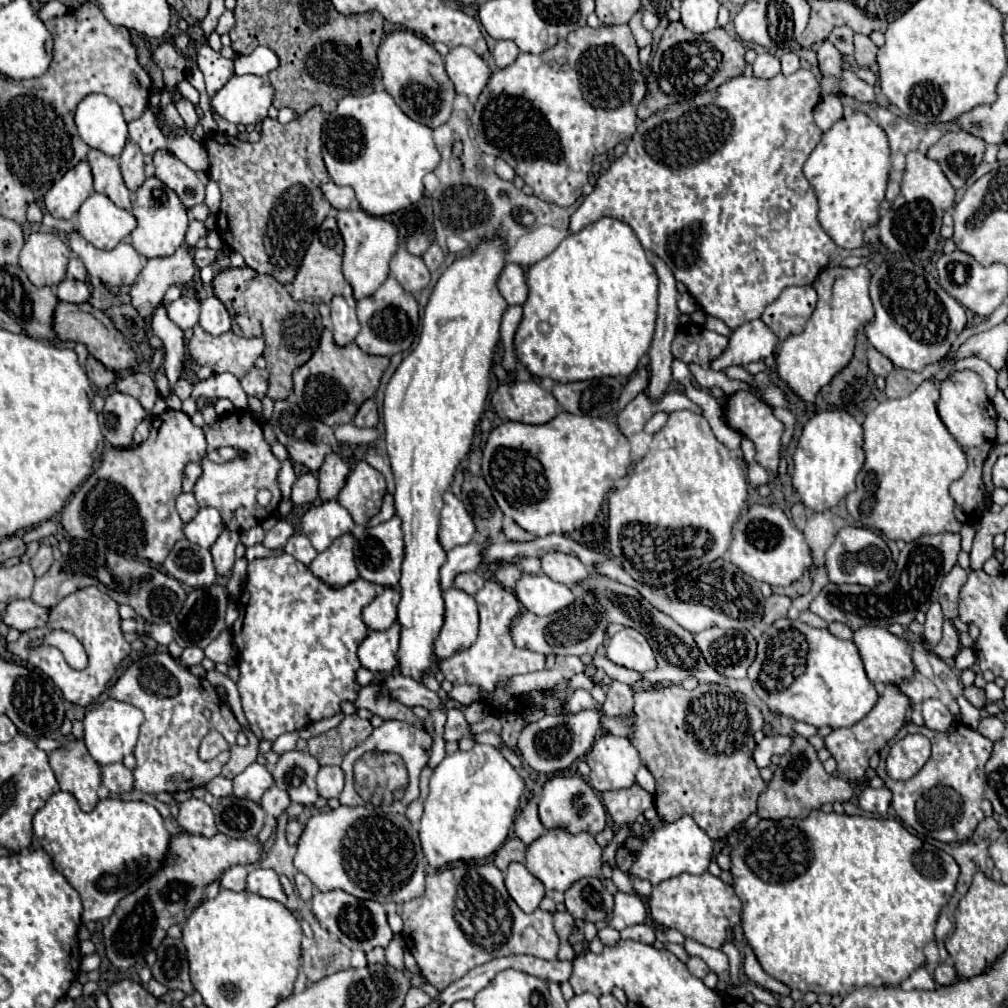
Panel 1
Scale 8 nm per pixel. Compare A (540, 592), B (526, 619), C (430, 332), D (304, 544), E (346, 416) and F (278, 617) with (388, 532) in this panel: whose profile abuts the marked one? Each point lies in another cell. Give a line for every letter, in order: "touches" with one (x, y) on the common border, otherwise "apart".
A: apart
B: apart
C: touches (403, 547)
D: apart
E: apart
F: touches (367, 580)

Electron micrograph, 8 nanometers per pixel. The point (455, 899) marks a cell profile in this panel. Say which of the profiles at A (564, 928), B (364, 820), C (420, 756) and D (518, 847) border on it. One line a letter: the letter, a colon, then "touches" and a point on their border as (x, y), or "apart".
A: touches (554, 927)
B: touches (422, 893)
C: apart
D: touches (498, 867)

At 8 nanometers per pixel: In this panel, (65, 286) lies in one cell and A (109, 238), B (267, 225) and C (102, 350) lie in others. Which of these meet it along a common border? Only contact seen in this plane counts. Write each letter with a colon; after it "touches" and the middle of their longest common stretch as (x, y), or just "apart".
A: apart
B: apart
C: touches (73, 303)

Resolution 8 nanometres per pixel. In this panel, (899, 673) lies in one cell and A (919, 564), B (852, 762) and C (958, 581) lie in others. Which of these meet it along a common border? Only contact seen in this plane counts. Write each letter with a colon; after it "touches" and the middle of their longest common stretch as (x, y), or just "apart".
A: touches (870, 625)
B: touches (891, 683)
C: apart

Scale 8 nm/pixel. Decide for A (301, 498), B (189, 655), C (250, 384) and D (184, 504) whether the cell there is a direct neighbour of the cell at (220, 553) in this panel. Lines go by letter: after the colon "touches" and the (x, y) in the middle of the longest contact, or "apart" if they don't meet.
A: apart
B: apart
C: apart
D: apart

